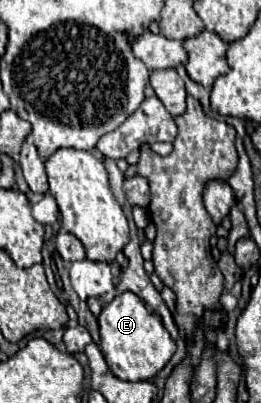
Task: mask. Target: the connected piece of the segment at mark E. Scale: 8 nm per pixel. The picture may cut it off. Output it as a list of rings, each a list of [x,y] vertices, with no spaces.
[[[123,292],[115,296],[97,318],[101,330],[101,352],[111,368],[111,372],[121,380],[149,380],[153,378],[173,356],[175,342],[165,330],[157,314],[149,312],[143,300],[133,292]]]

